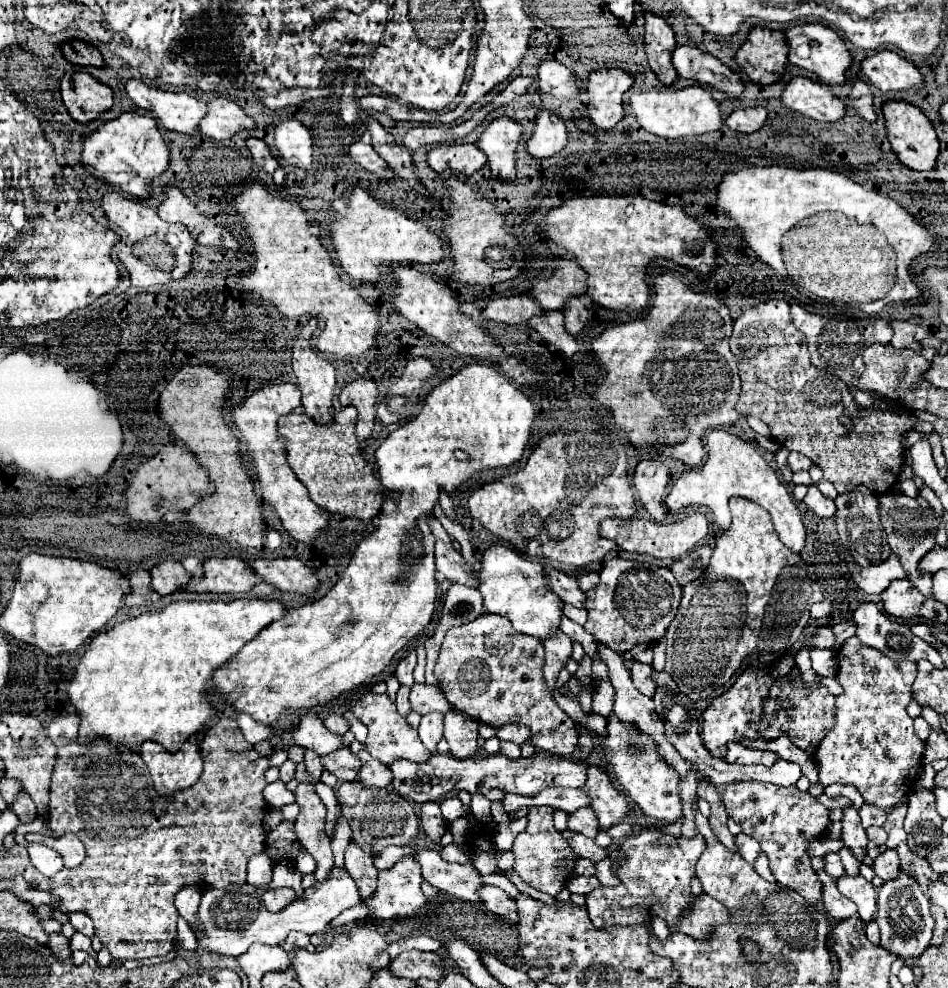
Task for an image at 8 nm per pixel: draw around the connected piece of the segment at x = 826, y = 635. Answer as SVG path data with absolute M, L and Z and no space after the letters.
M820 627L818 635L814 637L814 647L822 647L822 649L834 649L836 643L836 635L832 633L830 627Z

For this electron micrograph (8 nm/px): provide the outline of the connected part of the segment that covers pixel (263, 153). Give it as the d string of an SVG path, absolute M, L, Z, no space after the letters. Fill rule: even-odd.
M252 137L252 139L246 141L246 147L250 149L250 153L252 153L252 157L254 157L256 163L264 163L266 159L274 159L272 151L268 149L268 145L262 139L254 139Z

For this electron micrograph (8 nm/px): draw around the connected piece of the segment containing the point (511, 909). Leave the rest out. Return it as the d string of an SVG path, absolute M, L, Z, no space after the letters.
M486 885L486 887L480 889L480 897L484 899L484 905L486 905L488 911L492 911L494 915L506 917L506 919L510 919L512 923L518 923L516 903L514 903L514 899L510 899L502 889Z

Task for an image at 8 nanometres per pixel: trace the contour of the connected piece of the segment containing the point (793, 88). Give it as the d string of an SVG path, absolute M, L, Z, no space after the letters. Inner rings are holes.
M794 77L786 85L782 93L782 103L792 111L798 111L806 117L824 123L840 121L846 115L844 101L840 101L830 91L828 85L820 81L812 81L808 77Z

